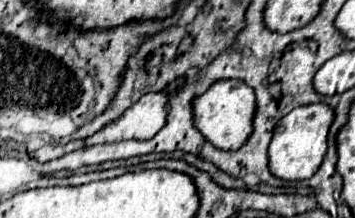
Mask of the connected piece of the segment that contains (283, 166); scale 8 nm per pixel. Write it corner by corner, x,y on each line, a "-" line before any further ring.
327,103
295,107
289,115
285,115
279,121
279,127
275,127
275,133
269,145
271,173
287,181
301,181
301,179
313,177
327,155
327,133
333,119
335,119
335,113

